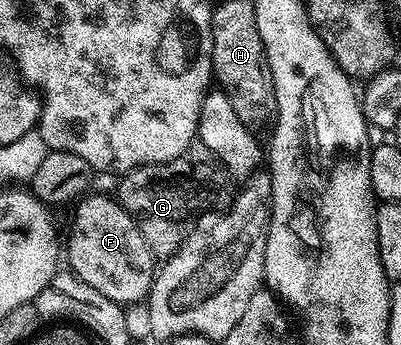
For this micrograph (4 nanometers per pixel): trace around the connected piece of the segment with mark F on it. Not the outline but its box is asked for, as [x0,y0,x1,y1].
[63,193,155,307]

